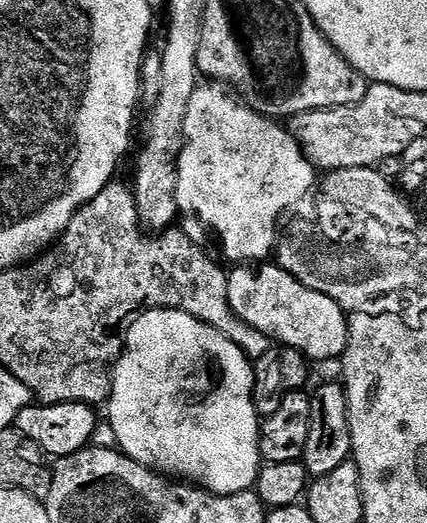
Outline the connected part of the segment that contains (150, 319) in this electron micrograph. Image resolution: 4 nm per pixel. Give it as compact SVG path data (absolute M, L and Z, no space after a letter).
M148 309L140 312L126 326L126 329L125 344L113 366L111 396L105 405L105 410L107 409L105 417L113 427L116 446L126 457L132 457L134 461L141 463L146 469L160 475L166 475L171 479L182 479L184 482L194 483L209 490L210 493L229 495L230 493L248 492L258 482L261 468L259 456L261 413L255 410L255 401L251 398L251 392L255 389L255 373L251 370L252 358L247 357L245 351L241 351L241 347L237 347L237 343L225 339L225 335L221 335L221 331L217 331L213 326L207 325L201 319L197 319L180 309Z

